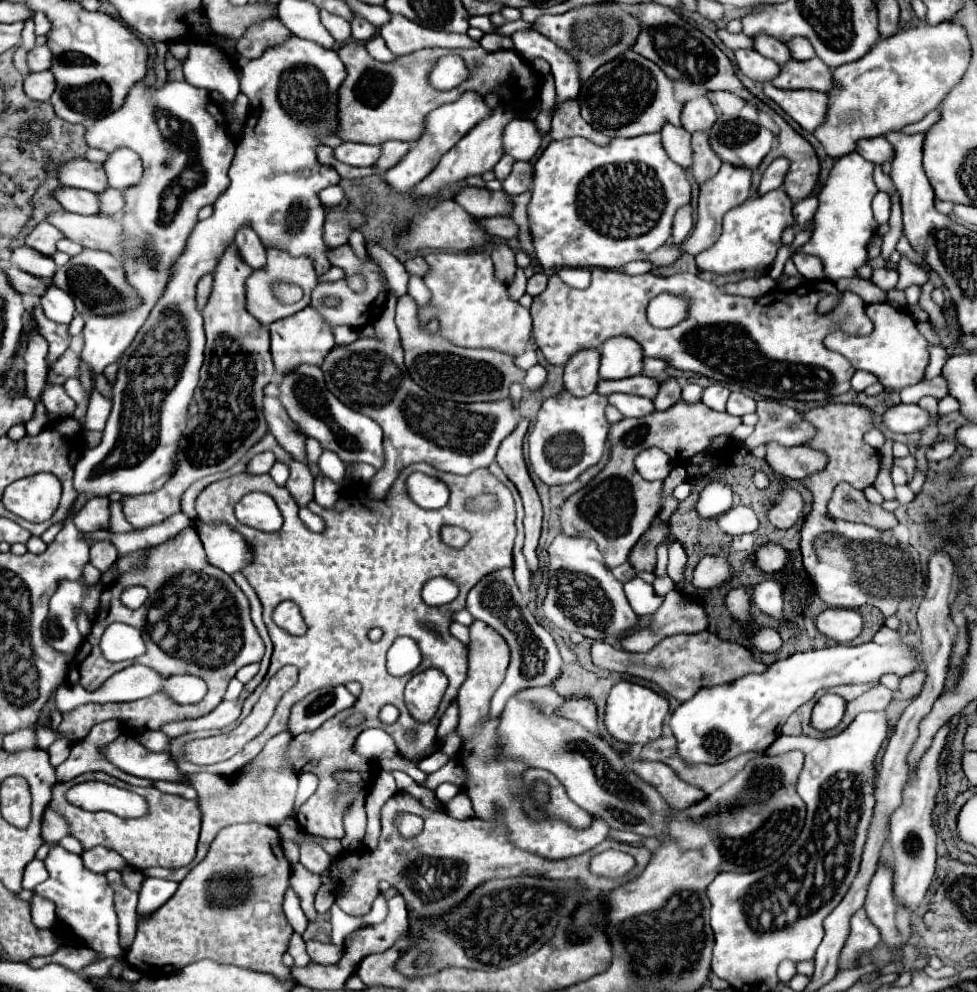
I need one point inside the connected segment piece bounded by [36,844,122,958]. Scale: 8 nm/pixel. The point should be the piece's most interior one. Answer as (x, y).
(84, 903)

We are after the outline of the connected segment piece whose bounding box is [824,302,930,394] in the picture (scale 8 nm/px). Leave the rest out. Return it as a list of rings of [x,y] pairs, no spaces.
[[[888,302],[868,304],[866,314],[874,322],[874,330],[870,336],[852,336],[848,332],[830,332],[824,338],[824,346],[832,352],[846,356],[856,370],[866,370],[866,372],[876,374],[886,392],[898,394],[902,388],[922,382],[926,366],[930,362],[930,354],[928,354],[928,342],[918,332],[914,318],[906,310],[894,308]]]

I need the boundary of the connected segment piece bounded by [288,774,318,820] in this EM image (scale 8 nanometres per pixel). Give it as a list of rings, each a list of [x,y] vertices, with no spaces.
[[[302,774],[298,778],[298,794],[296,794],[296,804],[294,804],[294,810],[288,814],[290,820],[296,820],[296,814],[300,810],[300,806],[316,792],[318,788],[318,778],[314,774]]]

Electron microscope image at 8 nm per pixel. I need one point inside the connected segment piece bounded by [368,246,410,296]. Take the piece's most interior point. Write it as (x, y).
(396, 274)

